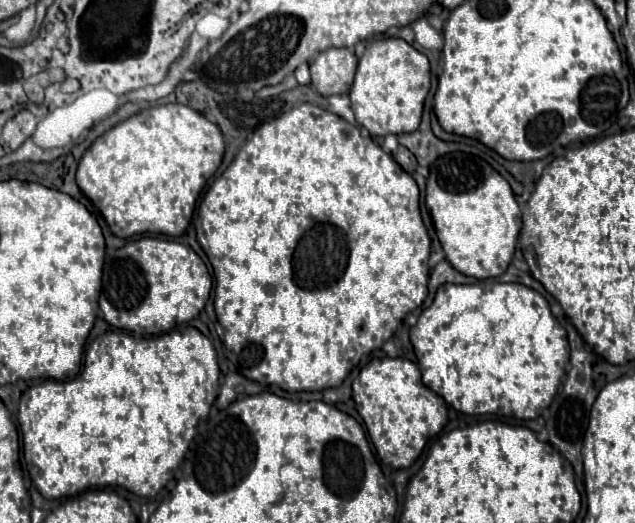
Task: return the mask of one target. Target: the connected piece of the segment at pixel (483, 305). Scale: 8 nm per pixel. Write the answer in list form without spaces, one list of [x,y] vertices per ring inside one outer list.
[[[446,283],[440,285],[434,297],[434,303],[422,311],[418,317],[418,323],[410,329],[410,341],[414,345],[414,353],[418,357],[418,365],[422,371],[422,383],[430,389],[434,389],[438,395],[446,399],[448,405],[452,405],[456,411],[468,413],[468,415],[486,415],[486,413],[502,413],[502,415],[512,415],[516,419],[536,419],[554,399],[558,385],[564,375],[564,367],[570,359],[570,345],[566,339],[566,331],[562,325],[554,319],[548,301],[534,289],[522,285],[522,283],[472,283],[472,285],[454,285]]]

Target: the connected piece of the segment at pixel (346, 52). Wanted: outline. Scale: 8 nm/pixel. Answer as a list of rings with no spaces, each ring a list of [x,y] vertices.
[[[330,47],[318,53],[310,63],[312,87],[324,97],[348,93],[354,81],[356,67],[358,67],[358,59],[352,49]]]

